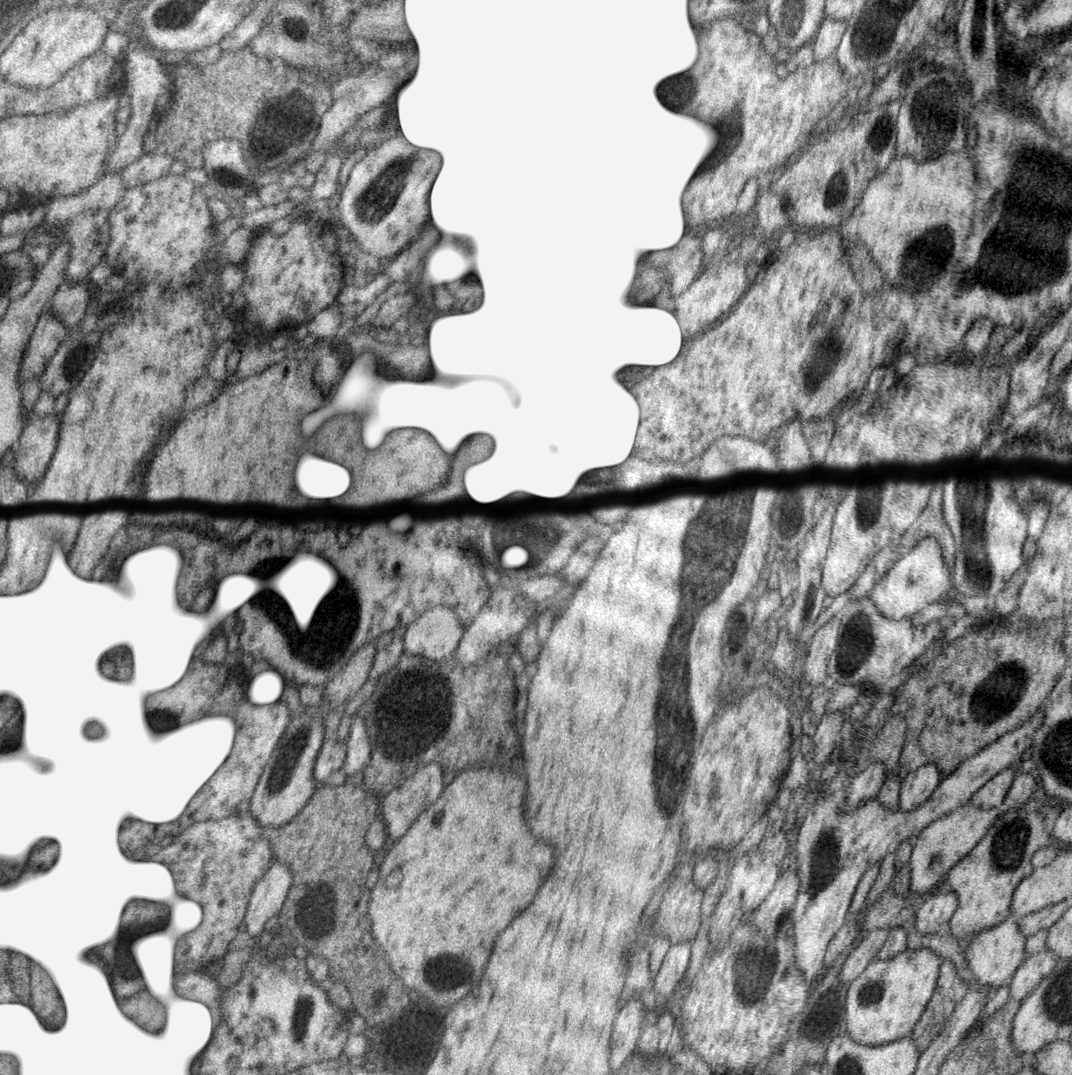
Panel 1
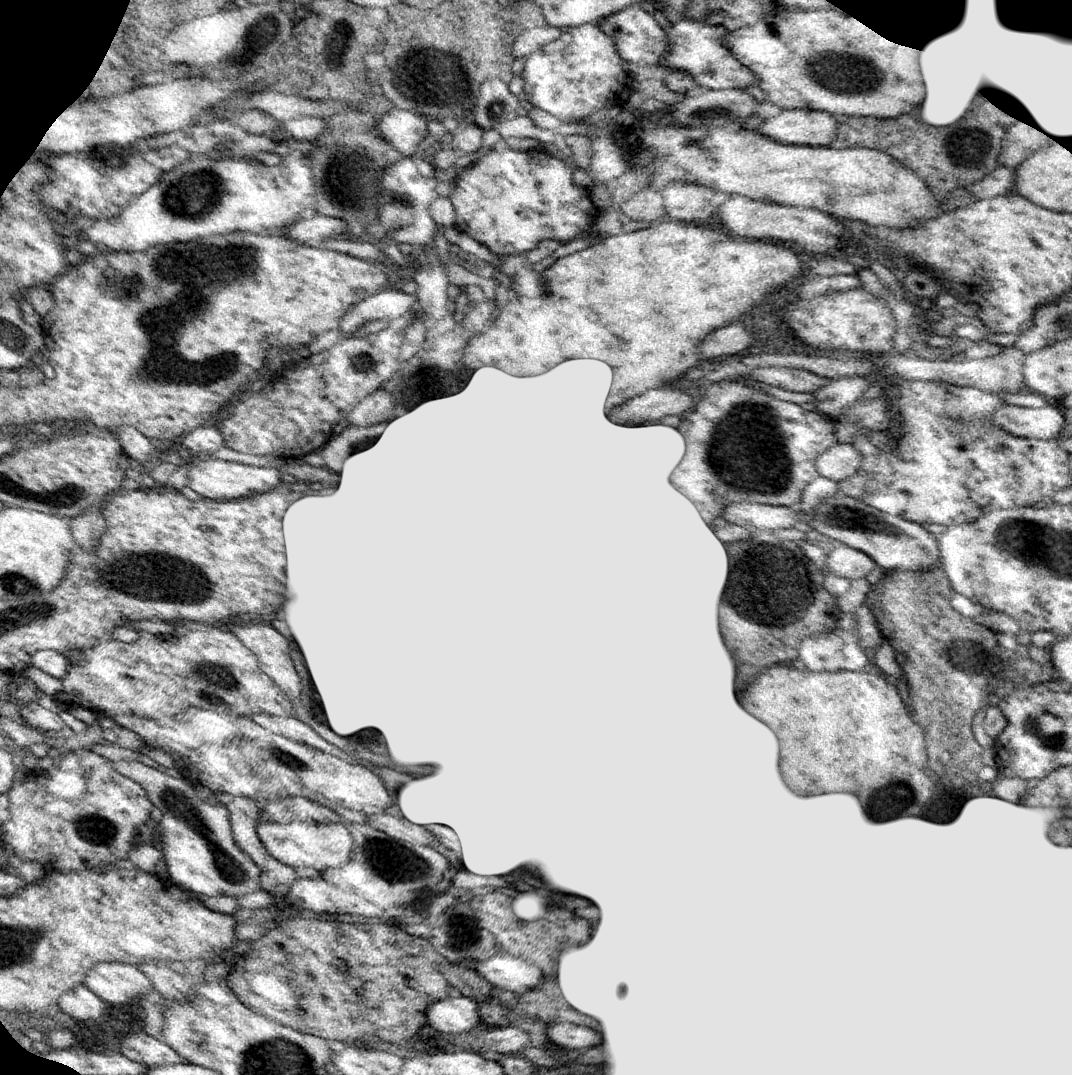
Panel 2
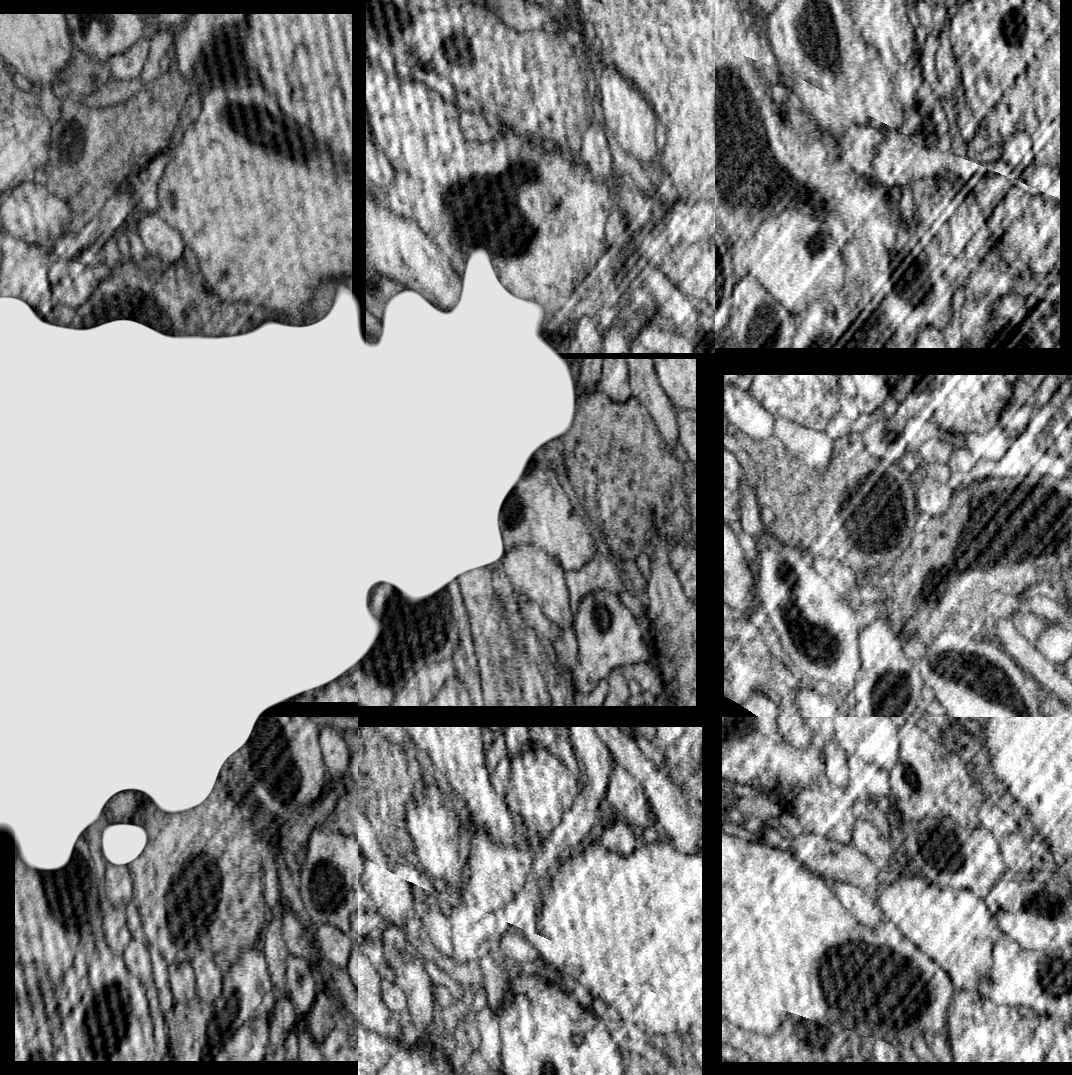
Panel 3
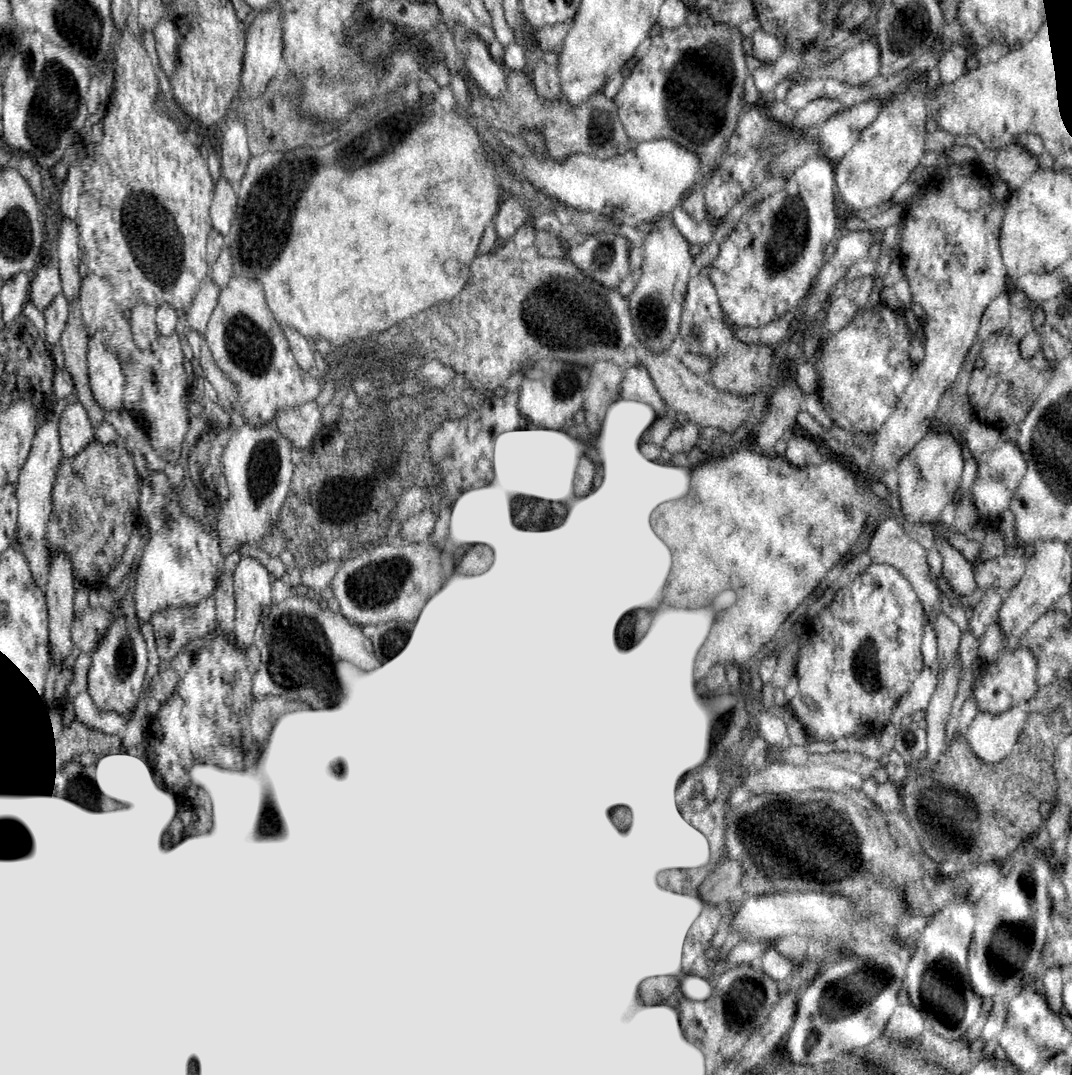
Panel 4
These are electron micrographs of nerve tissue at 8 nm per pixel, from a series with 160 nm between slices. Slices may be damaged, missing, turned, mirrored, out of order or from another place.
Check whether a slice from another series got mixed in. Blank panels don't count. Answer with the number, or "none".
none

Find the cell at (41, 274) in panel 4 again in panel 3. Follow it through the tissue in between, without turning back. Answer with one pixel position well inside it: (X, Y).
(293, 932)

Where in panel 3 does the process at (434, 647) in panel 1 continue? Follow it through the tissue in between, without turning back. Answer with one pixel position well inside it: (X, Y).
(870, 733)

